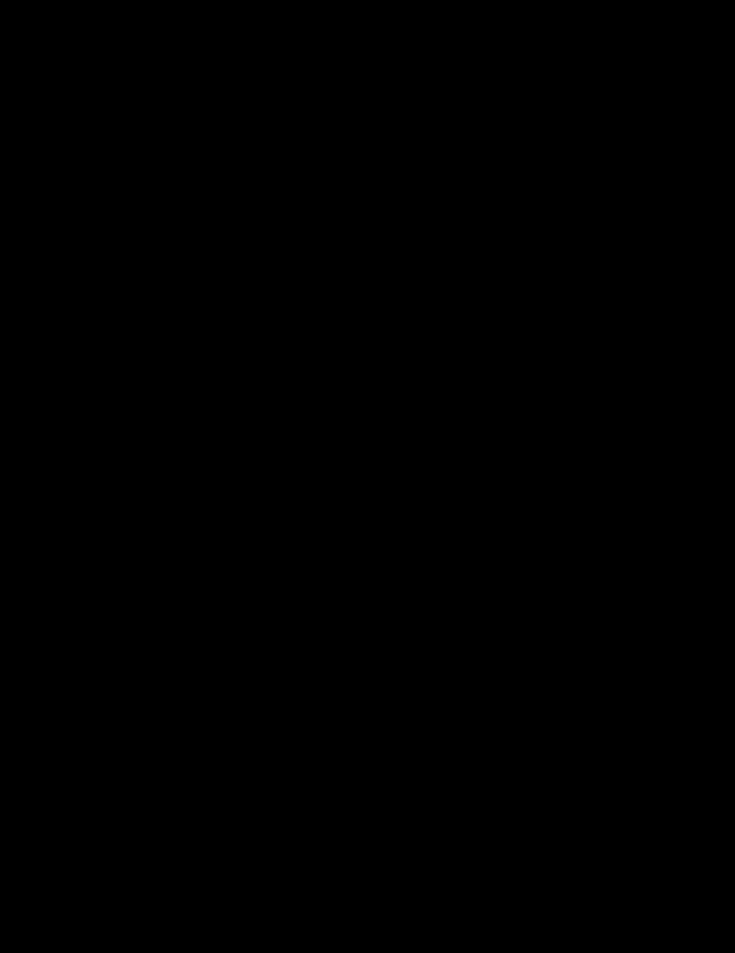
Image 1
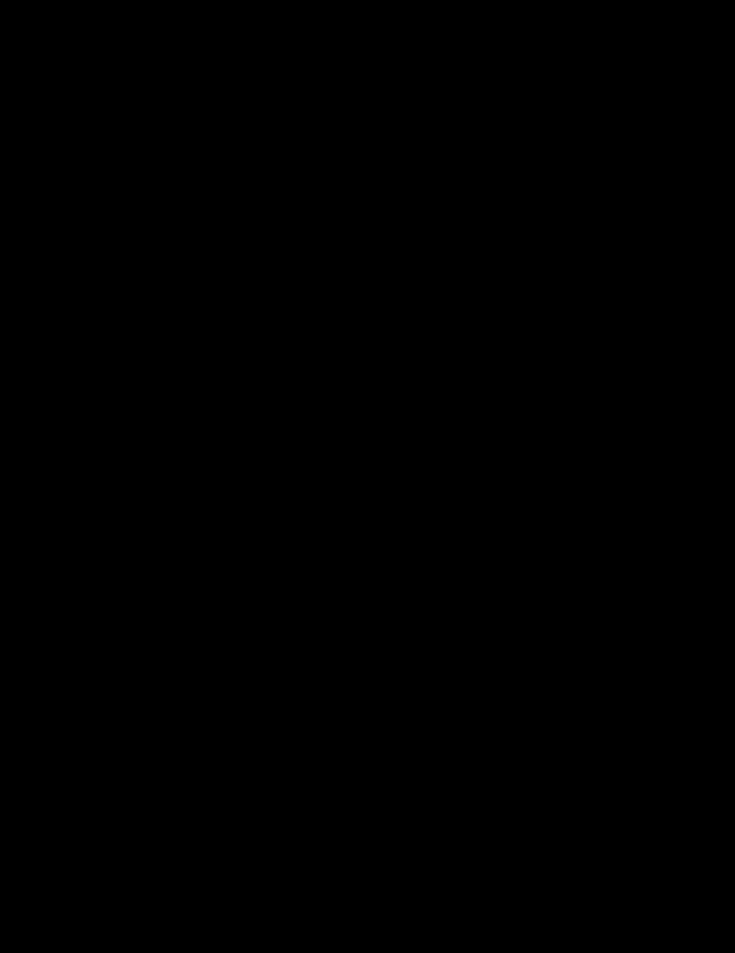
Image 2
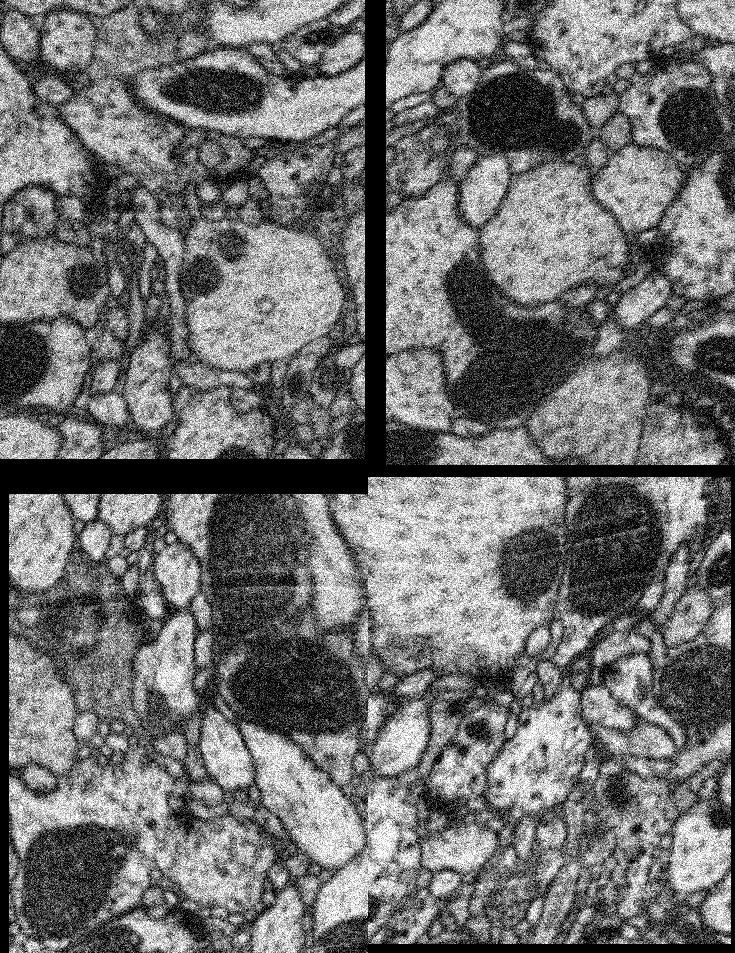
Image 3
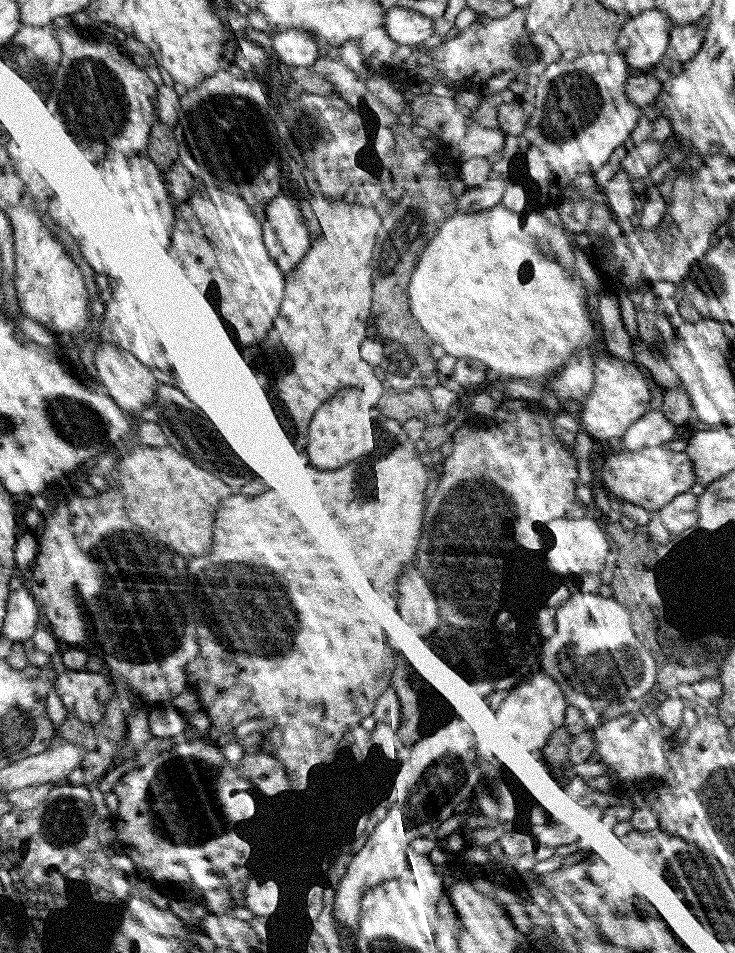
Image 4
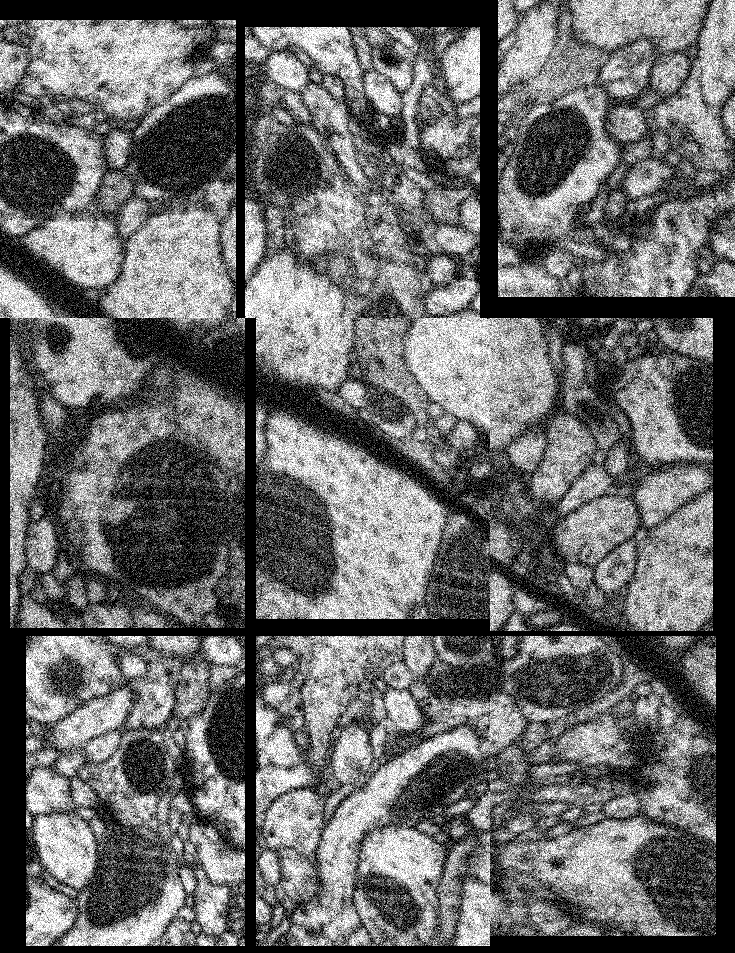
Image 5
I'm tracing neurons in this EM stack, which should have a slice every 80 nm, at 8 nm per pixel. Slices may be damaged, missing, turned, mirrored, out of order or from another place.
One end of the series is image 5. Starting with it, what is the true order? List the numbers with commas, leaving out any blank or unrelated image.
5, 4, 3

